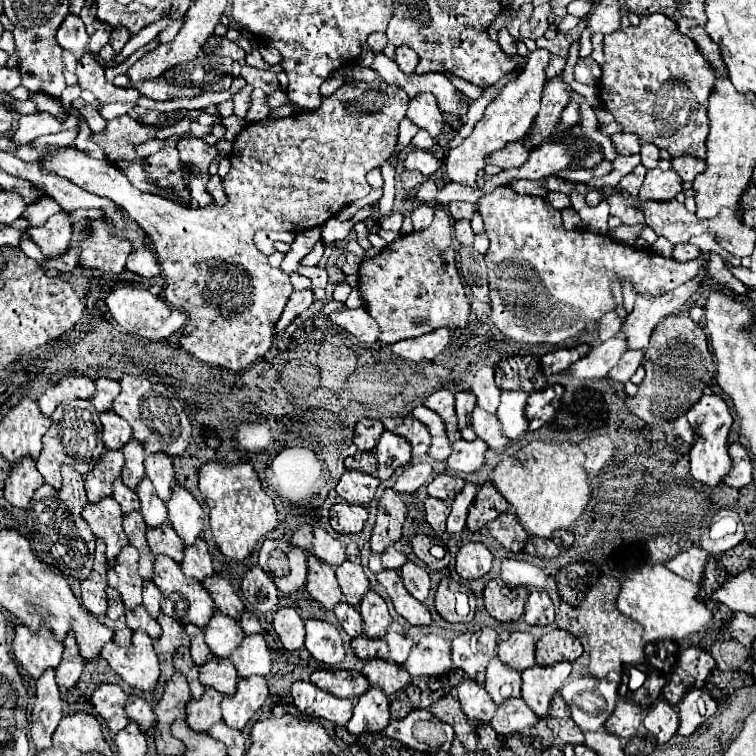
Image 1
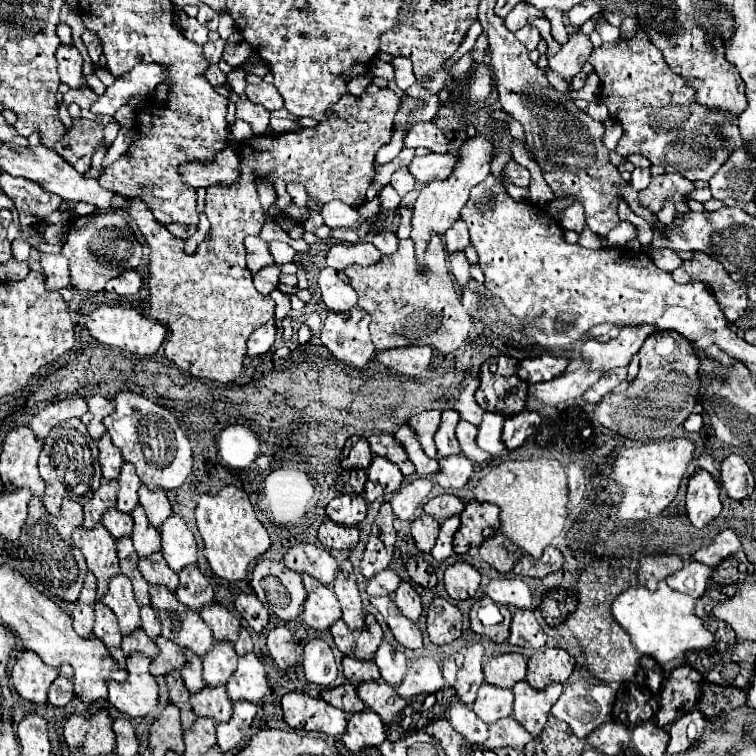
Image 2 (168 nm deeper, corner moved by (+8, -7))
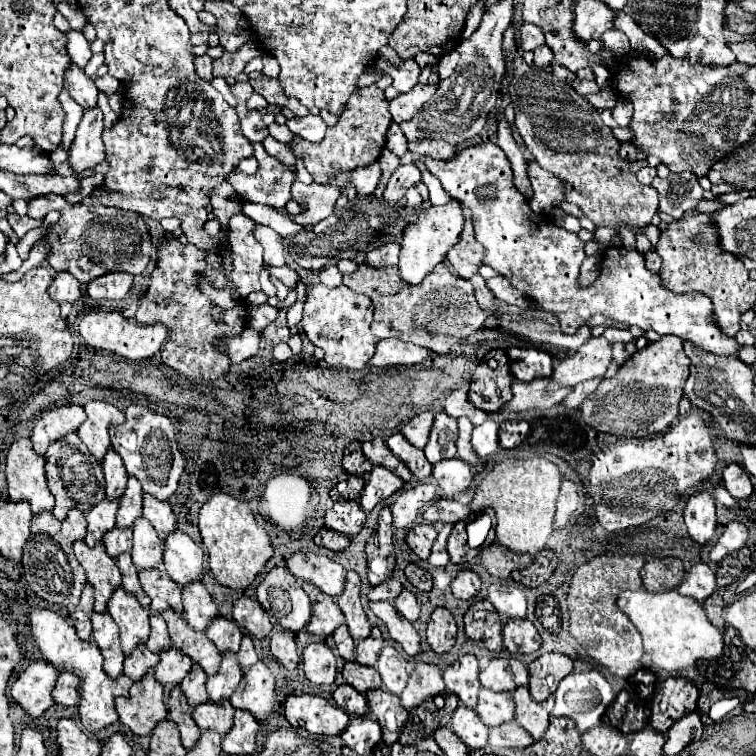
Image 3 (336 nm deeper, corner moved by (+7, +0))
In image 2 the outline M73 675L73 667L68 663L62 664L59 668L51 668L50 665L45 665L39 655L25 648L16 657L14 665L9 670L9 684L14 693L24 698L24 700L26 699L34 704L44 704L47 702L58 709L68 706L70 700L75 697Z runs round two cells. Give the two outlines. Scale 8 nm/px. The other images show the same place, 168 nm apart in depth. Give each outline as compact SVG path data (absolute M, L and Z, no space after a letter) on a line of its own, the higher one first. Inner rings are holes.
M23 649L9 670L9 684L19 697L44 704L50 685L59 674L59 668L51 668L36 653Z
M68 663L59 667L59 674L49 687L47 703L58 708L68 706L70 700L75 697L73 688L73 667Z

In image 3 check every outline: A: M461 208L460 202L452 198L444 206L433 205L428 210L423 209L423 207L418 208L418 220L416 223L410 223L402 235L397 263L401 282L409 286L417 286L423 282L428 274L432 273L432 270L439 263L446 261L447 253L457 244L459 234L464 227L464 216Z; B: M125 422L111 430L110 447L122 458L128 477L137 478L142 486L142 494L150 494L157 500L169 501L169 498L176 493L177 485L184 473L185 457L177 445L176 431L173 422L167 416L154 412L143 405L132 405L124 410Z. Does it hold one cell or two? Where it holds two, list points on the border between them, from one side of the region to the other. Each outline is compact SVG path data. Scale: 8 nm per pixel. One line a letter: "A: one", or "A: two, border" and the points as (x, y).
A: one
B: one

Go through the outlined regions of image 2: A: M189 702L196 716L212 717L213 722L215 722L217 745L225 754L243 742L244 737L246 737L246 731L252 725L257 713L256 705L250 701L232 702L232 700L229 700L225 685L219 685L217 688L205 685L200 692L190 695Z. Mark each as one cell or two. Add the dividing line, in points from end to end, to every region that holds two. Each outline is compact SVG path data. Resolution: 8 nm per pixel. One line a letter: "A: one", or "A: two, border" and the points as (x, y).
A: two, border (233, 702), (231, 716), (227, 720), (215, 724)

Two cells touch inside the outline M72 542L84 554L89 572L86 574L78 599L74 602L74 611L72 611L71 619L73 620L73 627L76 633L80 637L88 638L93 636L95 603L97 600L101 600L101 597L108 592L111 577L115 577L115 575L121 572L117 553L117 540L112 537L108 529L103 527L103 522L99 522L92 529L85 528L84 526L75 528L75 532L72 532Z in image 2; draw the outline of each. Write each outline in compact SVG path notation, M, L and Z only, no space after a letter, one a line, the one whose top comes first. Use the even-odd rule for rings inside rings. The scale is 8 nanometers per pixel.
M99 522L92 529L75 528L72 542L84 554L89 572L97 578L97 600L101 600L108 592L111 577L121 572L117 540L103 527L103 522Z
M87 572L82 590L76 602L71 619L73 627L80 637L93 636L92 630L95 623L95 603L97 602L97 578Z

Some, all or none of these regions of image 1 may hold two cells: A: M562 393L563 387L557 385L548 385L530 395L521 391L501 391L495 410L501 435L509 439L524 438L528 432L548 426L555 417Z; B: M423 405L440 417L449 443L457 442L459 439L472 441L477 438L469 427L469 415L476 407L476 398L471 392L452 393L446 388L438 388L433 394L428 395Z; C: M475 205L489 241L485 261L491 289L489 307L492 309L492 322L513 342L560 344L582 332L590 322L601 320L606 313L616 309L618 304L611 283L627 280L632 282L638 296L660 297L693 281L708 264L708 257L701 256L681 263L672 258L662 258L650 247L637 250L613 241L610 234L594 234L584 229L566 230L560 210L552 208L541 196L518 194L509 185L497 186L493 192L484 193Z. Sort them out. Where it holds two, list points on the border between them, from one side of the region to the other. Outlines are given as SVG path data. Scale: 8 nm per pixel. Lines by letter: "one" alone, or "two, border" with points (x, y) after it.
A: two, border (528, 394), (523, 409), (524, 418), (527, 422), (526, 429), (528, 431)
B: two, border (455, 393), (454, 411), (456, 428), (461, 438)
C: one

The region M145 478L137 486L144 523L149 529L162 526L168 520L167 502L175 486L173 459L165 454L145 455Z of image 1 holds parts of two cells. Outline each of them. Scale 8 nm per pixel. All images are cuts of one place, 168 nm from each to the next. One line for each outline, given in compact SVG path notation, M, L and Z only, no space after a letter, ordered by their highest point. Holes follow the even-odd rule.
M162 453L145 455L144 466L145 477L153 484L157 497L162 503L167 503L175 486L173 459Z
M144 478L137 486L140 508L139 511L144 517L144 523L149 529L162 526L168 520L167 503L162 503L157 497L153 484L148 478Z

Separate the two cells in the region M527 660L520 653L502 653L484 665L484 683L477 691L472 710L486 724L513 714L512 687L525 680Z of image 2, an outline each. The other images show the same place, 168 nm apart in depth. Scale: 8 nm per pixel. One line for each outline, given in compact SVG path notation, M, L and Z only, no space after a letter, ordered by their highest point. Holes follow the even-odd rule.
M502 653L484 665L485 683L511 689L518 681L525 680L527 660L520 653Z
M483 683L472 710L476 712L481 721L486 724L494 723L513 714L514 694L511 689L501 688L497 685Z

